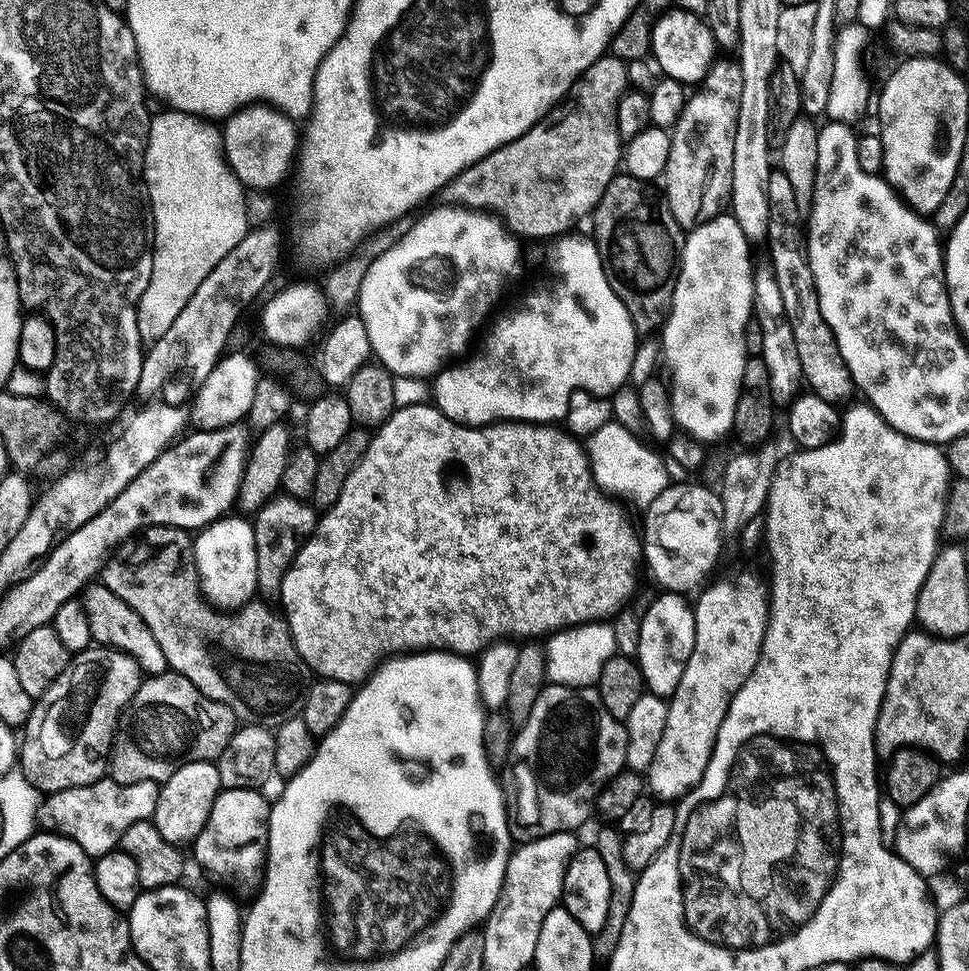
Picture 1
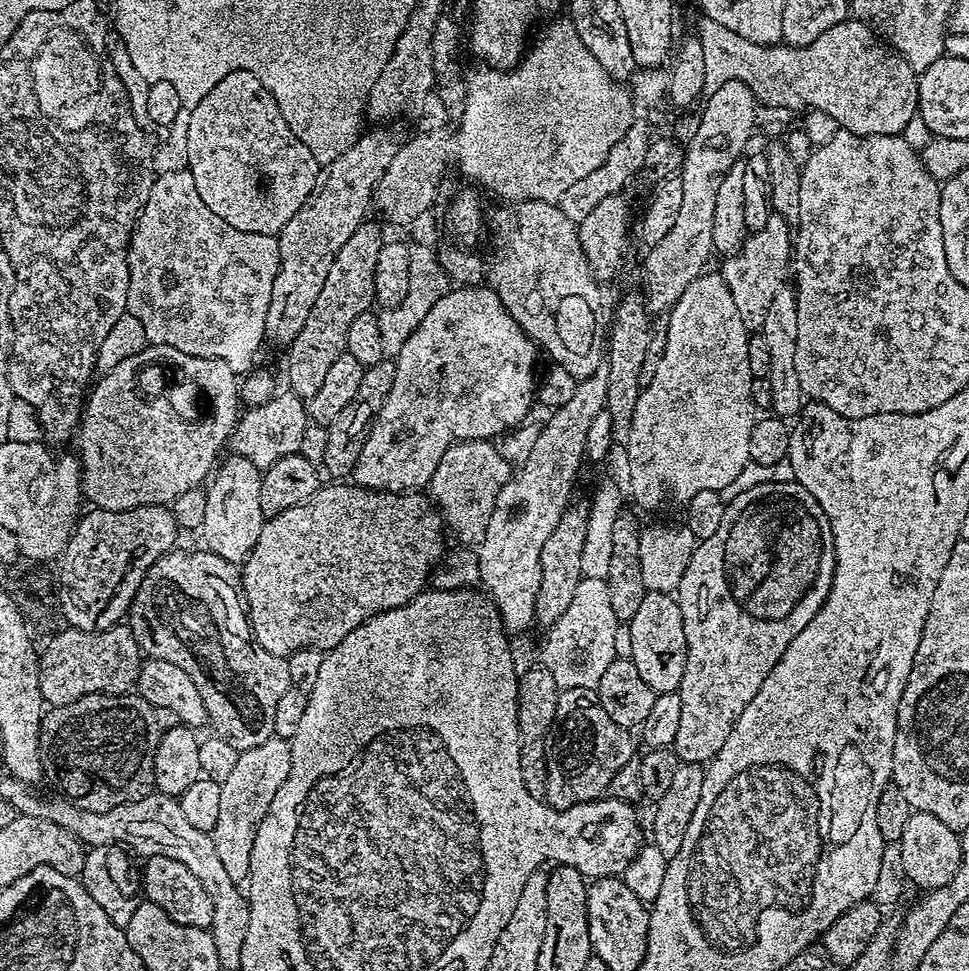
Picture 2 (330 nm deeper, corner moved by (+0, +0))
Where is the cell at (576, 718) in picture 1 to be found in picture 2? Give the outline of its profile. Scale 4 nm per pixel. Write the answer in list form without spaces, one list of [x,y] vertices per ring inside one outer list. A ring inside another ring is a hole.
[[[595,688],[561,691],[544,746],[546,803],[552,808],[562,809],[601,799],[607,793],[610,778],[633,761],[632,736],[629,729],[618,726],[618,722],[602,710]]]

